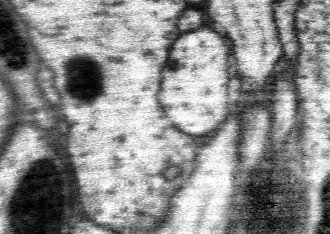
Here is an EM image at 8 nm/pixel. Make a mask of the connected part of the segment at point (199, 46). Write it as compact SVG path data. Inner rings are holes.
M201 27L180 34L171 48L167 70L163 72L159 100L173 126L191 136L213 134L233 107L227 97L227 84L233 76L231 46L217 27Z

